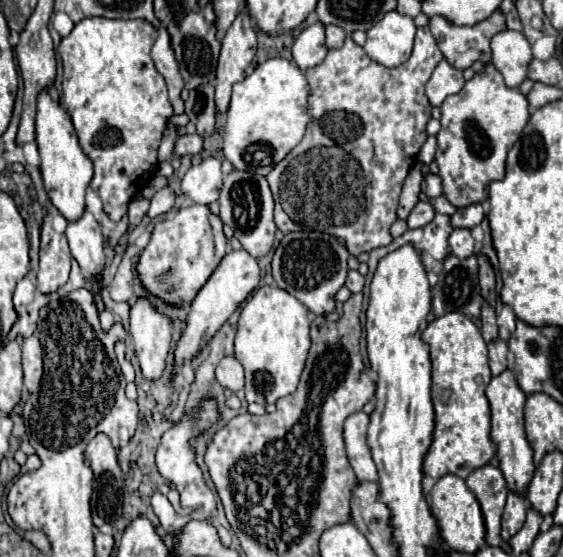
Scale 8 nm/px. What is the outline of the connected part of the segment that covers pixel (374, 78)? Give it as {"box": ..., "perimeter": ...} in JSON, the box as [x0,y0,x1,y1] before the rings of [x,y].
{"box":[266,26,442,256],"perimeter":[[[424,26],[424,28],[418,28],[418,32],[416,32],[416,42],[414,42],[412,56],[410,56],[408,62],[404,62],[398,70],[384,68],[384,66],[380,66],[378,62],[370,60],[370,58],[366,56],[366,52],[348,36],[348,40],[344,42],[342,48],[332,48],[332,50],[328,50],[328,56],[324,58],[322,64],[318,64],[318,66],[314,66],[314,68],[308,68],[308,70],[304,72],[304,76],[308,78],[310,90],[312,90],[310,100],[308,100],[308,110],[310,110],[312,122],[308,124],[308,130],[306,130],[302,142],[300,142],[294,150],[290,150],[290,154],[288,154],[282,162],[278,162],[278,164],[272,168],[272,172],[266,176],[266,178],[268,178],[268,184],[270,184],[270,188],[272,188],[274,200],[276,200],[276,210],[274,210],[276,226],[278,226],[284,234],[286,234],[286,232],[294,232],[294,230],[326,232],[326,234],[332,234],[332,236],[336,236],[336,238],[342,238],[342,240],[346,242],[346,246],[348,246],[348,252],[354,254],[354,256],[358,256],[358,254],[362,254],[362,252],[370,252],[370,250],[380,248],[380,246],[388,246],[388,244],[394,240],[392,234],[390,234],[390,226],[398,220],[396,210],[398,210],[400,188],[402,188],[402,184],[404,184],[404,180],[406,180],[406,176],[408,176],[408,172],[410,172],[410,168],[412,168],[412,164],[414,164],[416,154],[420,152],[422,144],[424,144],[426,138],[428,138],[428,134],[426,134],[426,124],[428,124],[428,120],[432,118],[432,116],[430,116],[430,108],[432,108],[432,106],[430,106],[430,102],[428,102],[428,98],[426,98],[424,86],[426,86],[430,74],[434,72],[434,68],[438,66],[440,60],[442,60],[442,52],[440,52],[440,48],[438,48],[438,44],[436,44],[436,40],[434,40],[430,28]]]}

